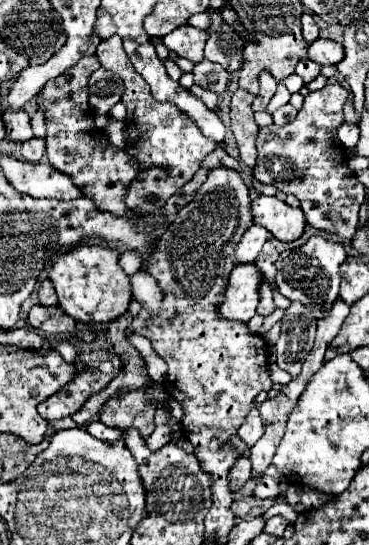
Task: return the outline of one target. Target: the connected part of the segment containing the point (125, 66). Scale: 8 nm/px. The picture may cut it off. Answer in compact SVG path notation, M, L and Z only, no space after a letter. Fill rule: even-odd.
M112 35L110 39L100 41L96 57L104 69L118 73L126 87L122 95L122 103L128 109L128 115L124 119L128 131L124 151L140 167L140 173L126 187L124 203L128 207L136 207L138 211L148 211L150 215L154 215L164 207L170 195L174 195L182 185L186 185L192 179L202 159L216 149L216 141L204 137L200 129L192 123L192 119L178 111L176 105L160 103L152 97L152 93L148 91L148 83L144 83L144 79L136 73L128 55L124 53L120 37Z

